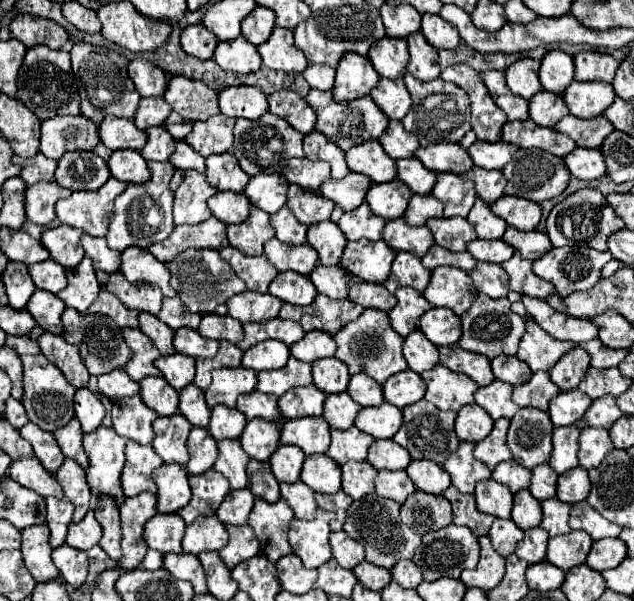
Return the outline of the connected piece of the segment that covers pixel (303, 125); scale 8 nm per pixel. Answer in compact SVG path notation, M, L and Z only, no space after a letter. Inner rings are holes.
M277 91L269 97L269 111L283 117L299 133L307 135L315 129L315 113L303 97L293 91Z

